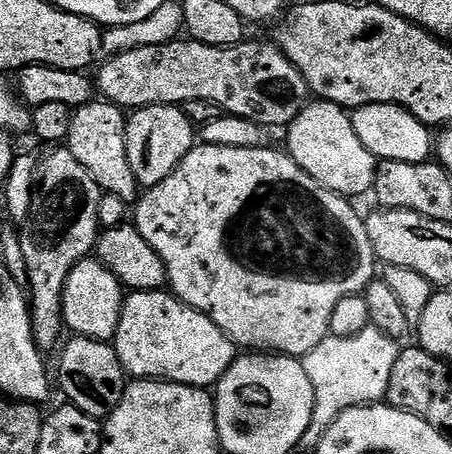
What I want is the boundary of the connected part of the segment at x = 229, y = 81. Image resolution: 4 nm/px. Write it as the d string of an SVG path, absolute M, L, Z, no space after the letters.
M193 39L182 40L107 56L96 76L97 92L126 111L149 105L182 107L187 104L185 101L211 101L231 117L282 127L289 126L306 108L308 90L304 75L269 40L243 39L237 45L205 45Z

